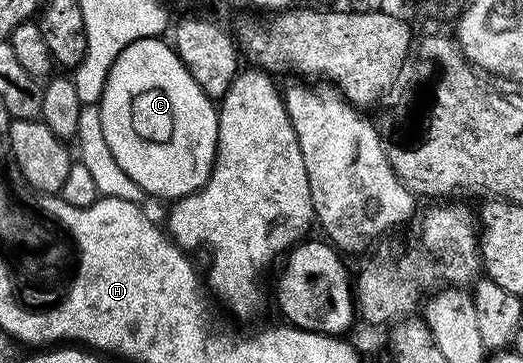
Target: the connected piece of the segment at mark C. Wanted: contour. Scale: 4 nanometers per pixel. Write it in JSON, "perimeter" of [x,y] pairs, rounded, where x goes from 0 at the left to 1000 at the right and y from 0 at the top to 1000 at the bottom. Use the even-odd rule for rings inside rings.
{"perimeter":[[[273,105],[239,129],[214,174],[214,190],[207,201],[205,226],[199,234],[199,256],[189,270],[187,295],[191,306],[193,339],[199,344],[201,386],[208,399],[208,413],[216,421],[216,435],[231,455],[231,468],[262,504],[262,515],[273,521],[275,534],[296,543],[327,543],[340,548],[359,543],[365,532],[379,532],[388,518],[388,507],[400,493],[403,463],[411,446],[411,408],[415,405],[415,372],[419,369],[419,314],[405,270],[394,267],[384,251],[384,240],[358,201],[350,182],[350,168],[342,149],[335,143],[325,121],[319,124],[312,107]]]}

